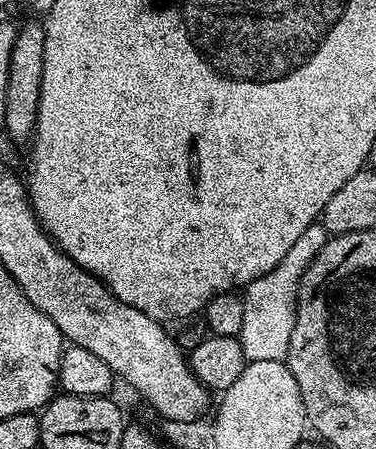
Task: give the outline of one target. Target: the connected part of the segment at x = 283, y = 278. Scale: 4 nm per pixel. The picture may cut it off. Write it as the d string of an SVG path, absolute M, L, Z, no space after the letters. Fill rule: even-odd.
M320 224L305 228L301 237L294 242L293 248L285 252L281 264L273 268L273 272L265 272L265 276L257 276L242 291L241 297L245 308L245 320L241 324L241 332L237 335L241 348L248 362L273 360L282 362L289 352L289 336L293 336L295 323L295 307L299 304L299 285L313 260L325 248L329 235Z

